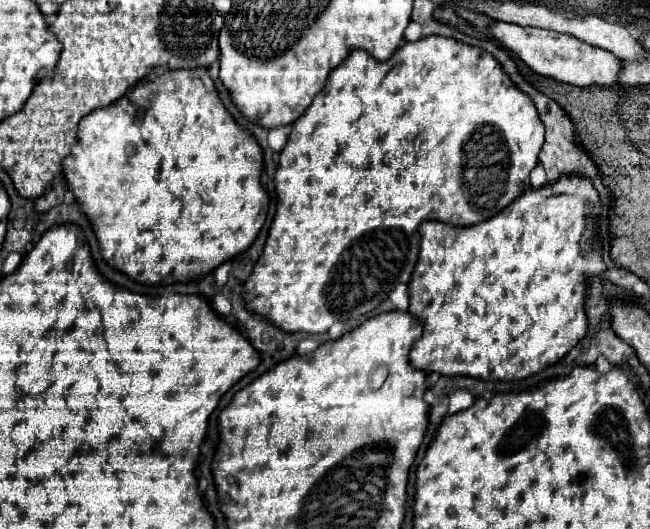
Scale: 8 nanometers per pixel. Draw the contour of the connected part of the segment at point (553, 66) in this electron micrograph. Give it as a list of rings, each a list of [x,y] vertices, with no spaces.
[[[490,22],[486,30],[502,42],[508,50],[512,50],[522,62],[526,62],[534,72],[542,76],[550,76],[558,82],[566,82],[572,86],[612,86],[618,80],[620,74],[620,60],[602,48],[590,46],[586,42],[580,42],[574,36],[568,34],[558,34],[552,30],[542,30],[542,28],[524,28],[524,26],[514,26],[506,22]]]

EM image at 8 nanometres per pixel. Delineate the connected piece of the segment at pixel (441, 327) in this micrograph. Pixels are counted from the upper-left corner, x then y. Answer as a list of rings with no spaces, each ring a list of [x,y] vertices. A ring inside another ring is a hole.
[[[566,176],[560,178],[558,182],[554,182],[552,186],[544,186],[538,190],[528,190],[524,192],[520,198],[516,198],[510,206],[506,206],[498,216],[484,220],[482,224],[476,226],[468,226],[468,228],[456,228],[444,222],[422,222],[418,232],[420,232],[420,254],[418,254],[418,264],[412,272],[408,290],[410,290],[410,306],[408,312],[418,318],[424,324],[424,332],[422,338],[414,342],[412,350],[410,350],[410,364],[426,374],[430,372],[438,372],[442,376],[472,376],[472,378],[482,378],[482,380],[524,380],[540,370],[544,370],[546,366],[556,364],[558,360],[562,360],[566,356],[568,350],[572,350],[584,336],[588,330],[588,320],[584,314],[584,276],[586,274],[602,274],[604,272],[604,262],[600,256],[600,246],[598,246],[598,238],[594,236],[594,224],[596,224],[596,214],[600,212],[600,204],[598,204],[598,192],[594,190],[594,186],[590,184],[590,180],[586,178],[578,178],[578,176]]]

